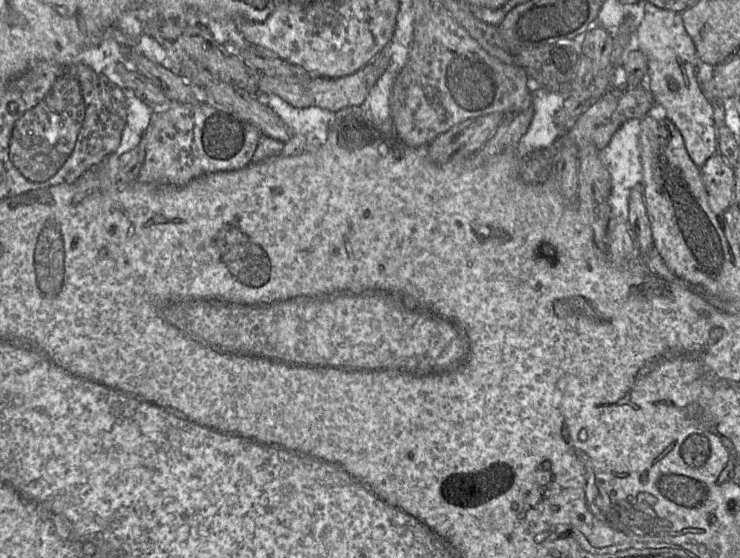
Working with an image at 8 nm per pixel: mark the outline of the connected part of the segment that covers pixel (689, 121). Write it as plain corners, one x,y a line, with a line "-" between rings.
645,2
644,12
644,17
637,28
637,37
638,49
645,54
648,61
647,89
653,97
655,106
661,107
665,116
679,130
691,160
700,168
718,152
718,140
711,105
704,96
696,75
699,60
694,43
684,28
680,13
658,8
650,2

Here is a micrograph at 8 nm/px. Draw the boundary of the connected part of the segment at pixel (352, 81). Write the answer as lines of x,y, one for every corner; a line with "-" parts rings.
378,54
373,62
353,74
340,78
295,78
274,77
259,74
258,89
260,94
276,95
295,108
320,107
337,112
347,107
359,106
366,99
369,91
386,70
390,57

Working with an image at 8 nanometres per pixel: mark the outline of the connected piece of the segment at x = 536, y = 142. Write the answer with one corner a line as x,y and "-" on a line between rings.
570,82
562,85
558,92
548,92
538,87
532,89
530,104
534,109
534,116
527,132
514,146
517,154
523,156
535,149
554,146
562,133
555,125
554,116
570,95

